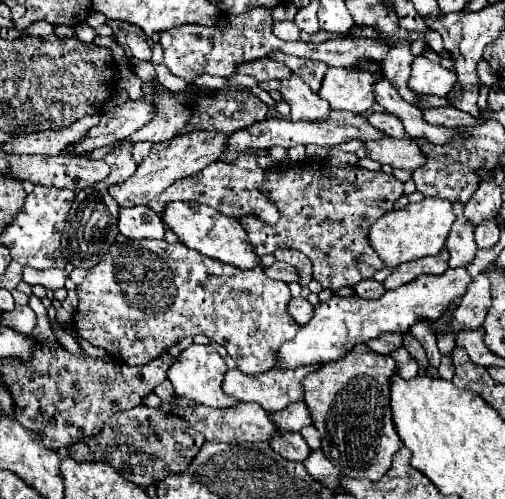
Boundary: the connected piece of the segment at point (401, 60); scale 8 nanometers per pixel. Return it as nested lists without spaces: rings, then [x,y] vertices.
[[[400,39],[396,45],[392,45],[392,49],[388,51],[388,55],[382,59],[380,67],[384,77],[396,87],[396,91],[400,93],[400,97],[404,101],[408,101],[414,107],[420,109],[430,109],[430,107],[422,107],[420,105],[420,93],[412,93],[408,89],[408,79],[410,79],[410,65],[412,65],[414,57],[410,55],[410,43],[406,39]]]

